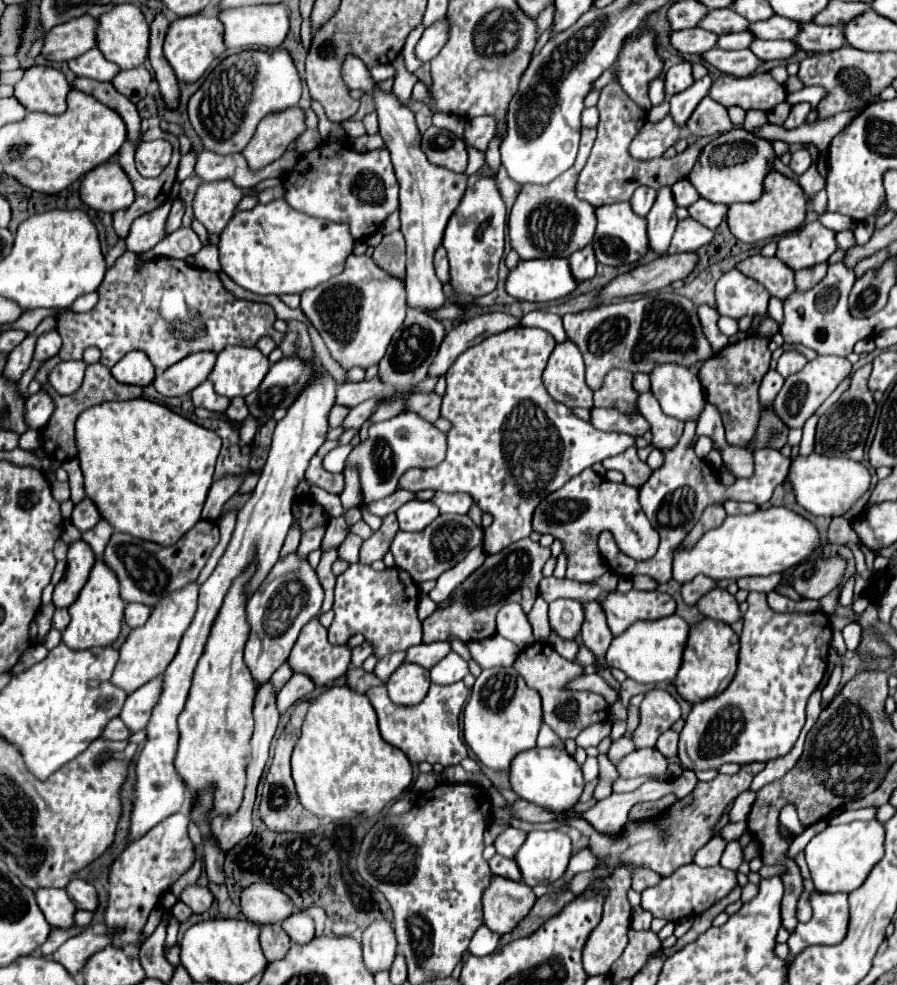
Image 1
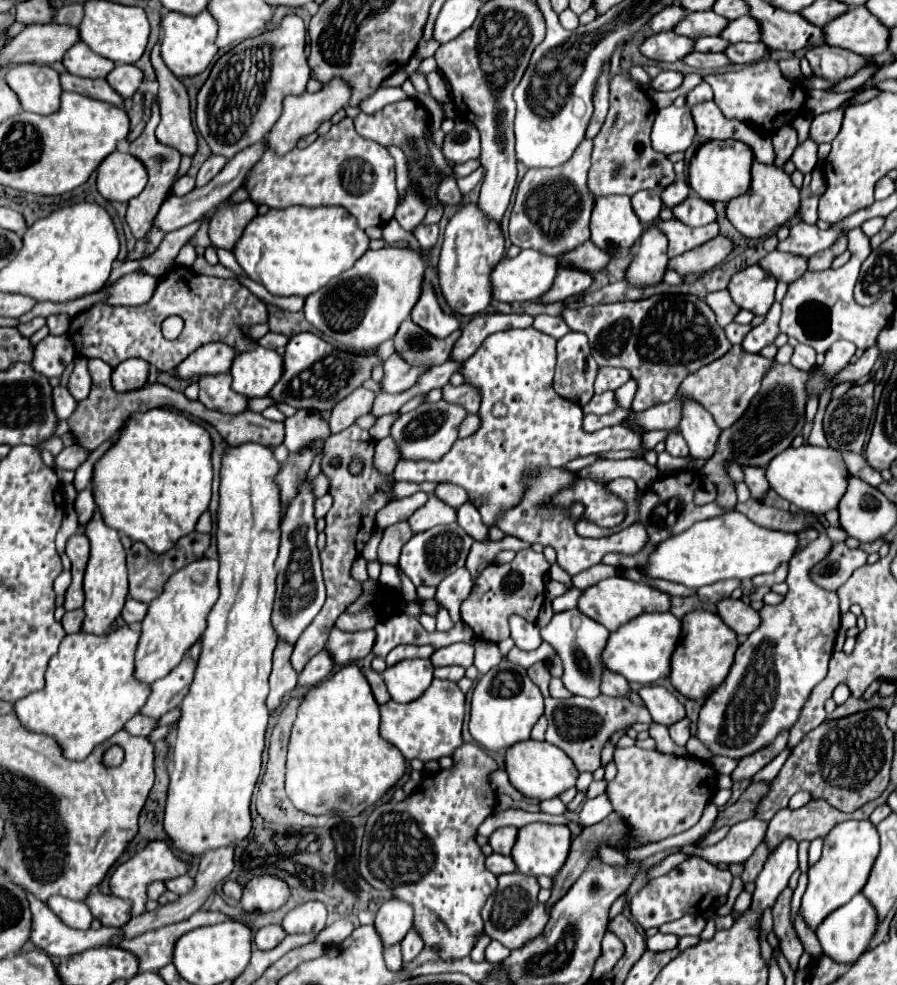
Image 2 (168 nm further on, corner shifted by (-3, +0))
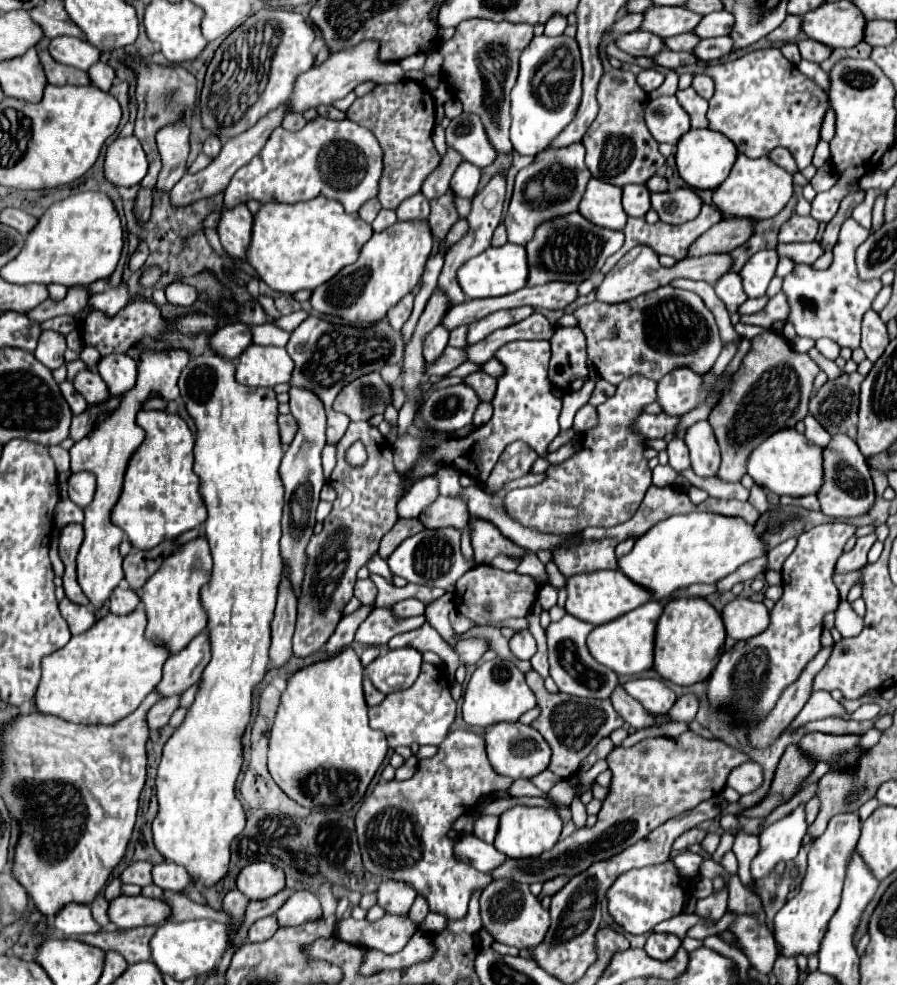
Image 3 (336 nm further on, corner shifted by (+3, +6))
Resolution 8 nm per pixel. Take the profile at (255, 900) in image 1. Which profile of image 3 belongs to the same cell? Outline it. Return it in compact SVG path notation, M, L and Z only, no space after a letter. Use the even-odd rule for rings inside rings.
M250 863L238 873L236 887L248 899L266 899L284 889L284 873L270 863Z

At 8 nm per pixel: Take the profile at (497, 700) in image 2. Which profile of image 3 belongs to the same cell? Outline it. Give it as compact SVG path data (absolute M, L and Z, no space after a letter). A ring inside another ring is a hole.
M496 657L492 661L482 661L472 673L464 691L462 715L468 725L486 727L500 721L518 721L520 715L532 707L536 707L536 697L526 685L524 673L512 661Z

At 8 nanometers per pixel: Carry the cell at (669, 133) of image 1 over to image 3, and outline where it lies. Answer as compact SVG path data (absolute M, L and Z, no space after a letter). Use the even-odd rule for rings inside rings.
M674 95L648 101L644 115L646 115L646 125L658 143L676 145L678 139L690 131L690 121L686 117L686 111L678 105L678 99Z

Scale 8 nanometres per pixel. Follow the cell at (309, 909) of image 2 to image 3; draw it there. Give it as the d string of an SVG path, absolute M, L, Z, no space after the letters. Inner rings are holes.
M296 891L288 897L288 901L278 909L278 925L302 925L306 921L316 921L322 915L320 901L310 891Z

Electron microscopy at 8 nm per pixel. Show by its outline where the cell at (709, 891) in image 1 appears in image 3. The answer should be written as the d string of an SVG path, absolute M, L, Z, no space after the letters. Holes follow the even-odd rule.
M666 861L662 865L650 865L642 869L630 869L630 873L622 873L614 885L608 889L608 913L610 917L630 935L644 935L654 929L660 921L672 919L680 915L680 909L684 905L688 881L680 877L672 861Z

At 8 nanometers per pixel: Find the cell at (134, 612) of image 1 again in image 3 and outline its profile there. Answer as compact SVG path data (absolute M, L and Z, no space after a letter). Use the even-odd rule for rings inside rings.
M116 587L110 595L110 613L114 615L128 615L138 605L140 605L140 597L132 589Z

